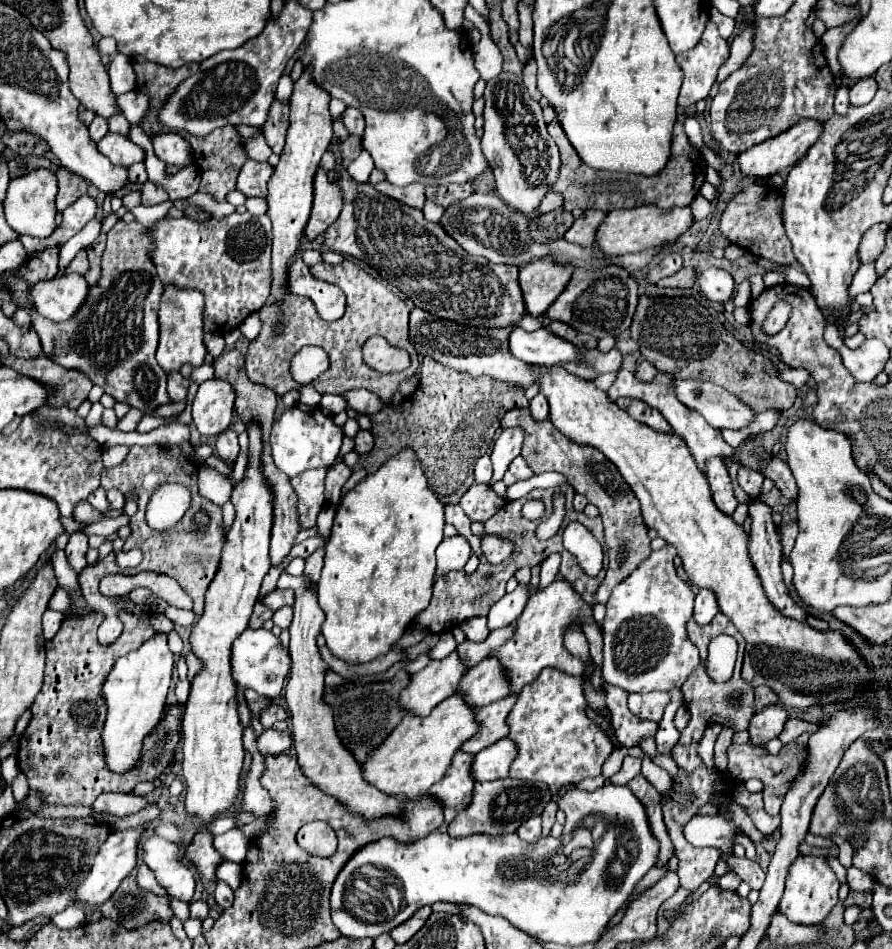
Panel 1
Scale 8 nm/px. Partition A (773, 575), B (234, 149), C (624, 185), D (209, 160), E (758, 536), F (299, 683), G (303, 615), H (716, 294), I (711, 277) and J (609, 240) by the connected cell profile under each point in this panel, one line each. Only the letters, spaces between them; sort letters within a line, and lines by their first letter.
A E
B D
C
F G
H I
J

